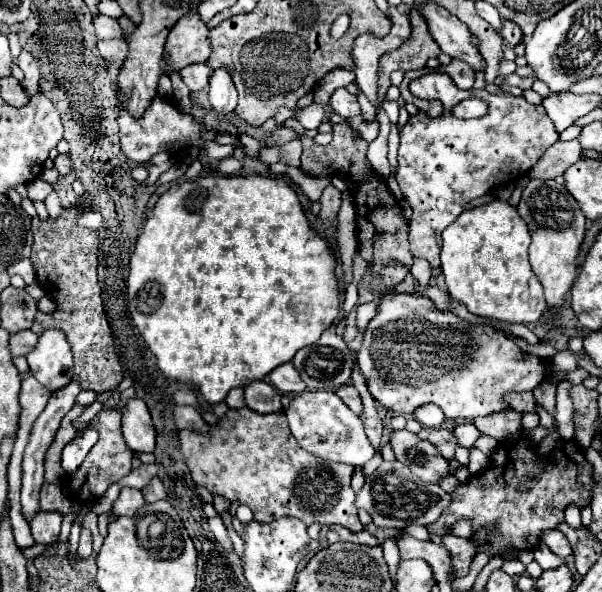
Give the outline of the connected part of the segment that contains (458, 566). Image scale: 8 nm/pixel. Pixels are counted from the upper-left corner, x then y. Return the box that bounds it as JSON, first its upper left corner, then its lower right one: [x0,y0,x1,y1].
[442,536,476,576]

